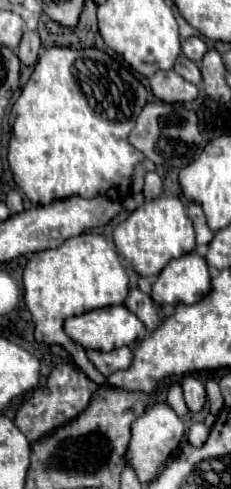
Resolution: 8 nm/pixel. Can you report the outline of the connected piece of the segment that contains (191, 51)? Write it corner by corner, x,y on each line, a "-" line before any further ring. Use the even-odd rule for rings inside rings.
188,37
182,41
182,53
192,61
200,61
206,53
206,43
198,37

